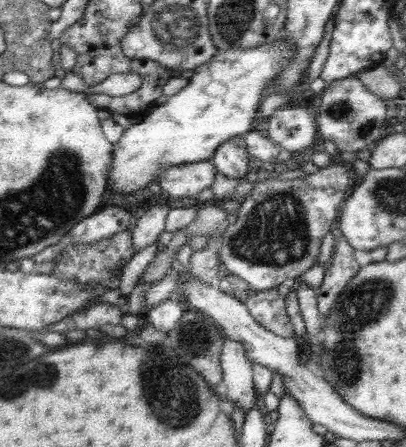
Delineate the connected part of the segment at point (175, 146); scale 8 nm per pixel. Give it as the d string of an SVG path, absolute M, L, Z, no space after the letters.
M279 39L273 44L262 47L219 52L214 60L200 68L190 78L191 84L187 88L170 97L164 104L155 106L154 112L147 115L146 119L126 129L124 138L116 144L112 170L110 170L113 191L122 196L124 194L134 196L138 192L145 195L148 192L148 186L152 182L160 181L160 176L166 174L170 168L182 167L189 163L213 161L218 149L227 140L240 135L246 136L254 130L256 116L261 113L260 100L264 90L272 86L278 73L291 60L293 51L289 50L289 46L291 45Z

